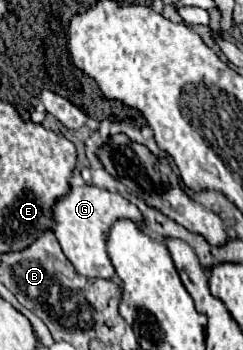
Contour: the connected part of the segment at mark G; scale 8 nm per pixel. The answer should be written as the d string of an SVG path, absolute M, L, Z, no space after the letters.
M81 185L73 187L71 193L55 203L55 225L53 233L57 241L63 247L63 253L73 263L75 271L85 277L99 277L99 279L111 279L115 275L113 263L107 253L107 233L113 225L113 221L129 219L141 227L145 227L145 219L137 205L129 203L119 193L111 193L107 189L99 189L95 185Z

